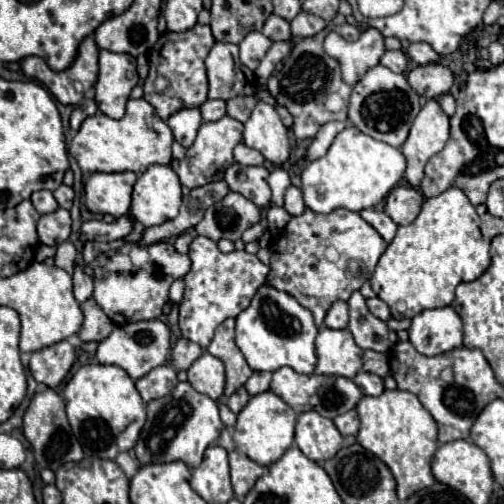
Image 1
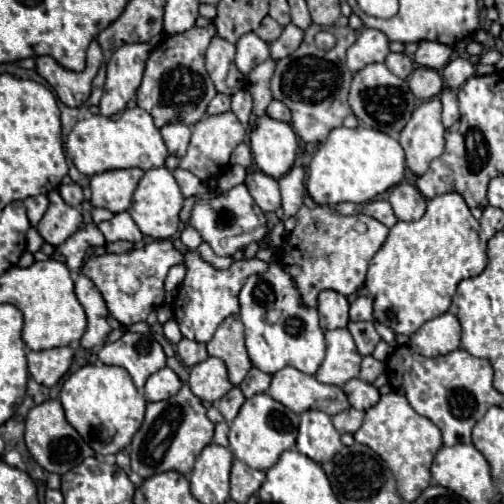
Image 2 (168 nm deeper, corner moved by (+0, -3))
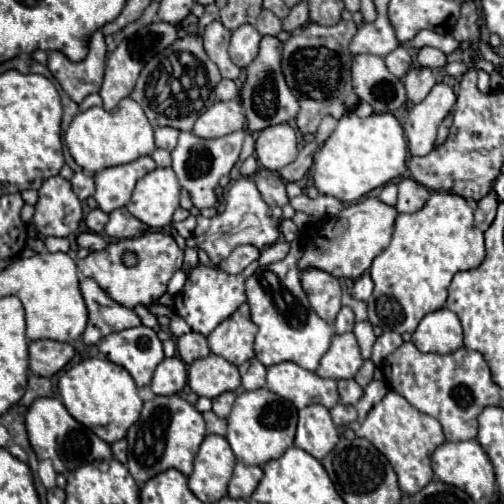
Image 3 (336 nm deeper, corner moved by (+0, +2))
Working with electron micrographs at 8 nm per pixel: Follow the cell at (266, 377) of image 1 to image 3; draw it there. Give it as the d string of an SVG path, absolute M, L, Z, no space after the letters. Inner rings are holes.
M252 359L248 371L242 375L242 389L250 391L260 387L266 387L266 367L258 359Z

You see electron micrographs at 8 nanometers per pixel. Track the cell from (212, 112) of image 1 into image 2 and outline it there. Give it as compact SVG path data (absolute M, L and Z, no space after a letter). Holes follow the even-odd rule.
M216 94L216 98L208 106L208 114L222 114L230 110L230 96L228 94Z

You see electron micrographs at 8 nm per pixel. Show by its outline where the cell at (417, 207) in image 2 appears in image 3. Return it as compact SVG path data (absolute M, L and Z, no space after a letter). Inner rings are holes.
M406 177L398 183L398 203L396 203L396 211L398 213L414 213L420 211L426 203L426 199L430 197L430 191L416 183L414 179Z

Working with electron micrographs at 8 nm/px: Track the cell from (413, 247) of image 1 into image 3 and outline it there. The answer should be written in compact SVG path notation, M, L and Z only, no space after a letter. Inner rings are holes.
M430 193L426 205L416 213L400 213L394 223L394 235L390 245L374 257L370 275L374 281L374 293L368 299L368 321L384 331L412 333L426 313L442 309L446 303L446 289L458 271L476 269L484 261L484 235L474 225L474 213L466 199L448 193Z

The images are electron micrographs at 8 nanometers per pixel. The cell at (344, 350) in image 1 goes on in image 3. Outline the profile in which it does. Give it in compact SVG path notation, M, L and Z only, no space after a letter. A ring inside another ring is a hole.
M354 333L334 335L330 349L320 359L316 373L320 377L328 377L328 379L336 379L336 381L350 379L358 373L358 369L362 367L362 361L364 359L362 359L360 349L356 345Z

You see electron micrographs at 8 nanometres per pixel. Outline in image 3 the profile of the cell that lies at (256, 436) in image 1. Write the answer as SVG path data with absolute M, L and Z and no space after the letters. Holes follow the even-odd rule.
M256 389L256 391L244 391L236 397L234 407L228 421L228 433L226 439L236 455L238 461L244 461L246 465L264 465L272 459L278 459L288 447L294 445L296 435L296 407L286 401L284 397L268 391L268 389Z

